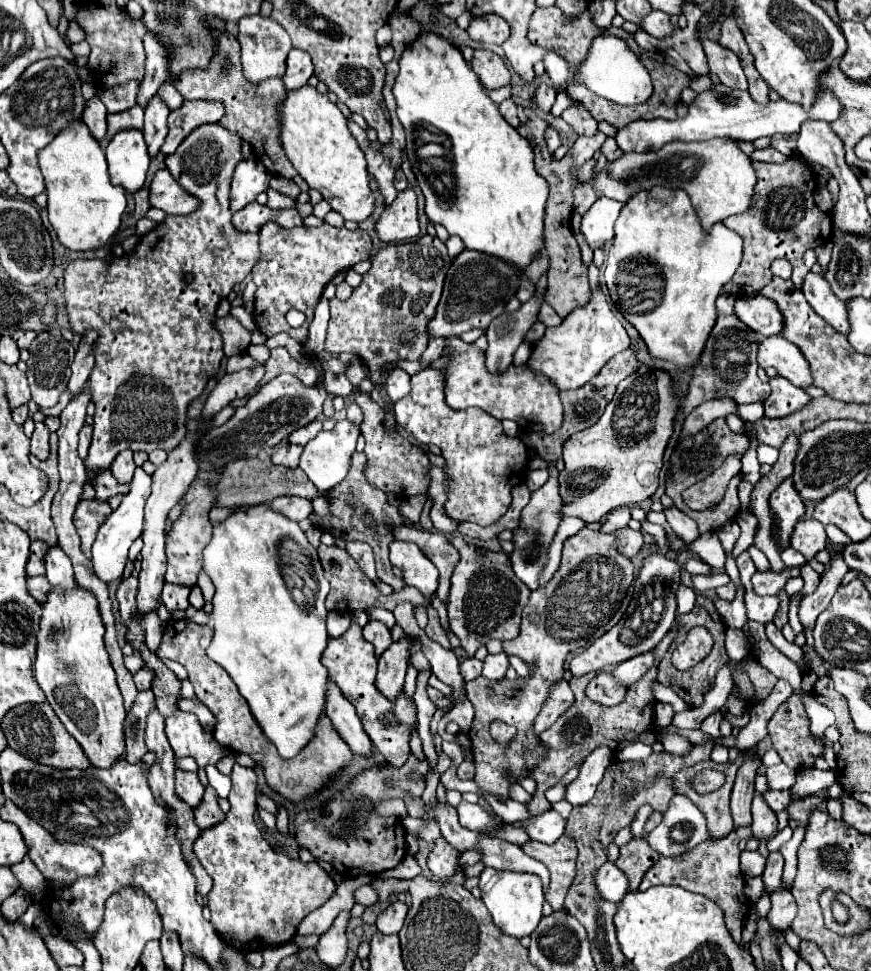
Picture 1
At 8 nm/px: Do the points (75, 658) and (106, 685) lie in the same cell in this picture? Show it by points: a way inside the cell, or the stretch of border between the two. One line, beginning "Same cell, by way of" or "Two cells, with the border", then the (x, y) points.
Same cell, by way of (91, 672)

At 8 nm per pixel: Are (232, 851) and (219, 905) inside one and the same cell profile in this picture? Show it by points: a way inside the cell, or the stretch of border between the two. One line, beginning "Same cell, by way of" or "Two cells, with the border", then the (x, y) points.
Same cell, by way of (231, 877)

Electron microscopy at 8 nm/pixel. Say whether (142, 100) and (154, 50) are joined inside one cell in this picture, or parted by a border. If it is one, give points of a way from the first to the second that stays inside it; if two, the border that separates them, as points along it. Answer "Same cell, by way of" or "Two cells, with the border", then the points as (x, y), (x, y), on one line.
Same cell, by way of (143, 92)

